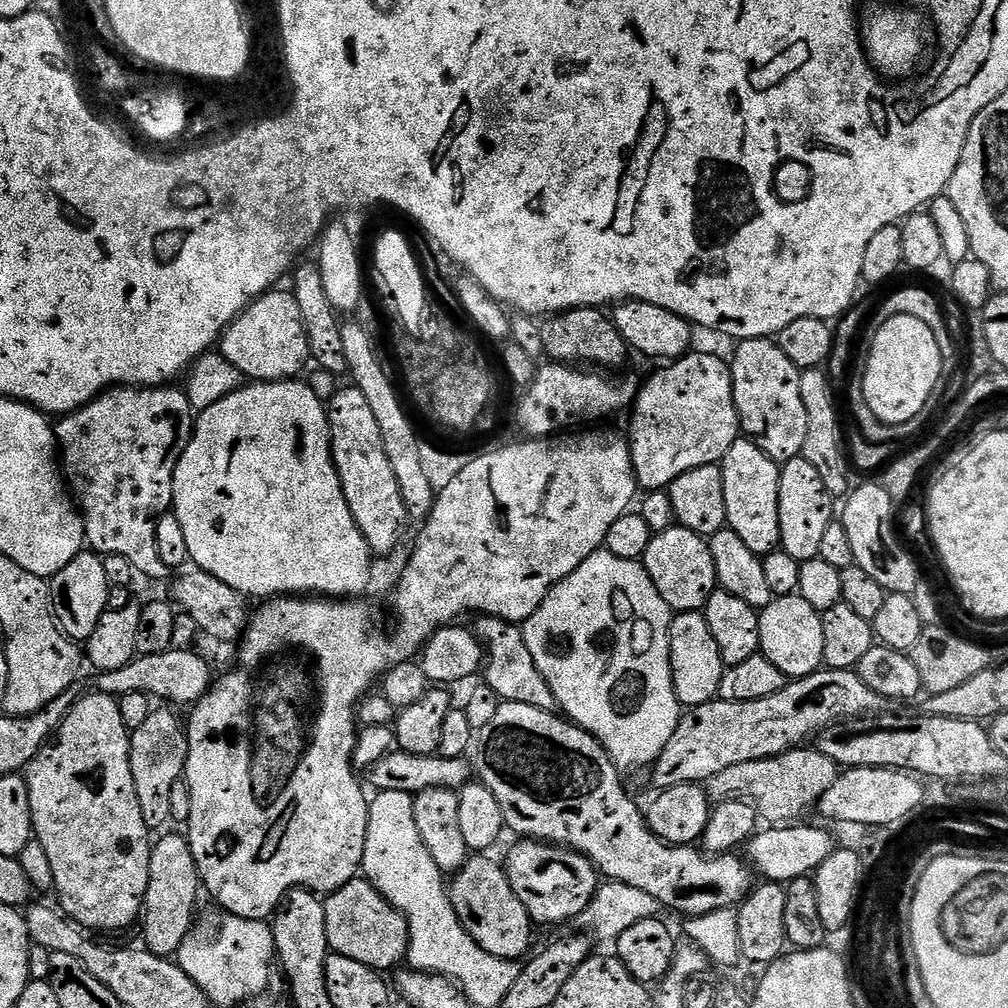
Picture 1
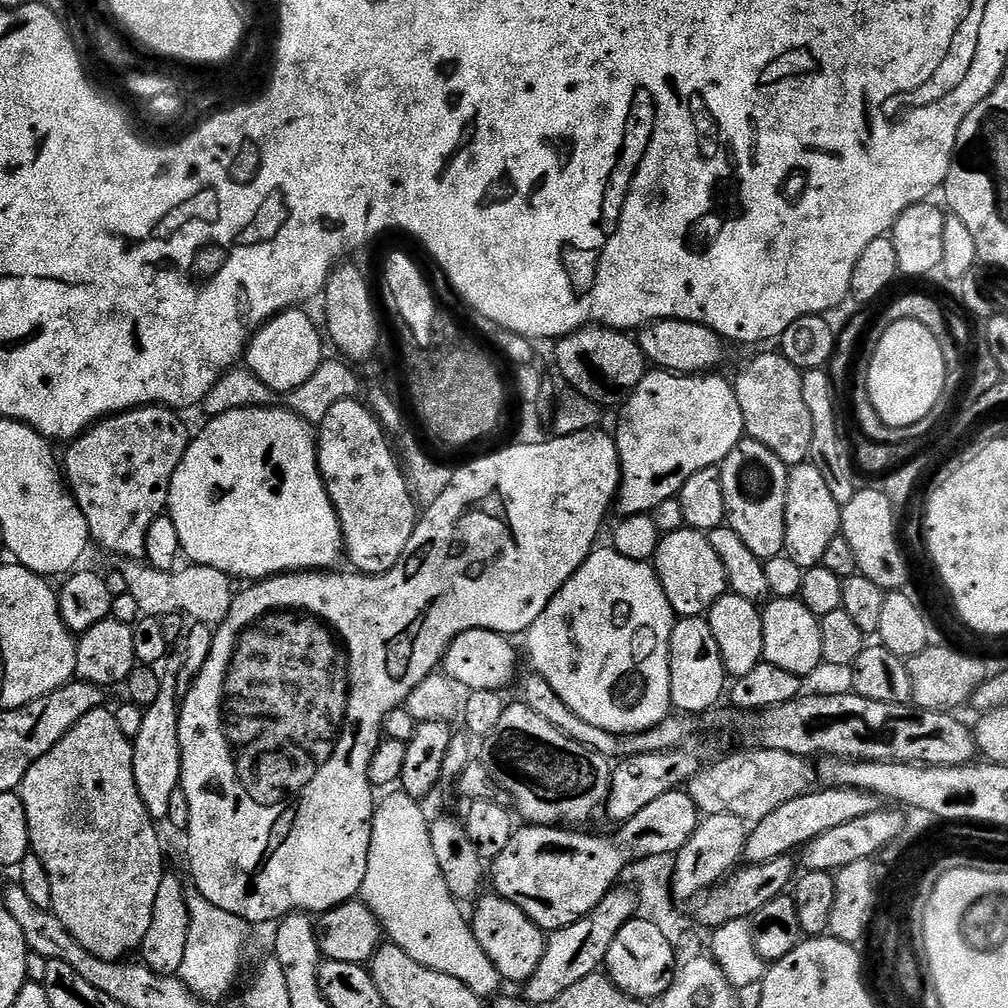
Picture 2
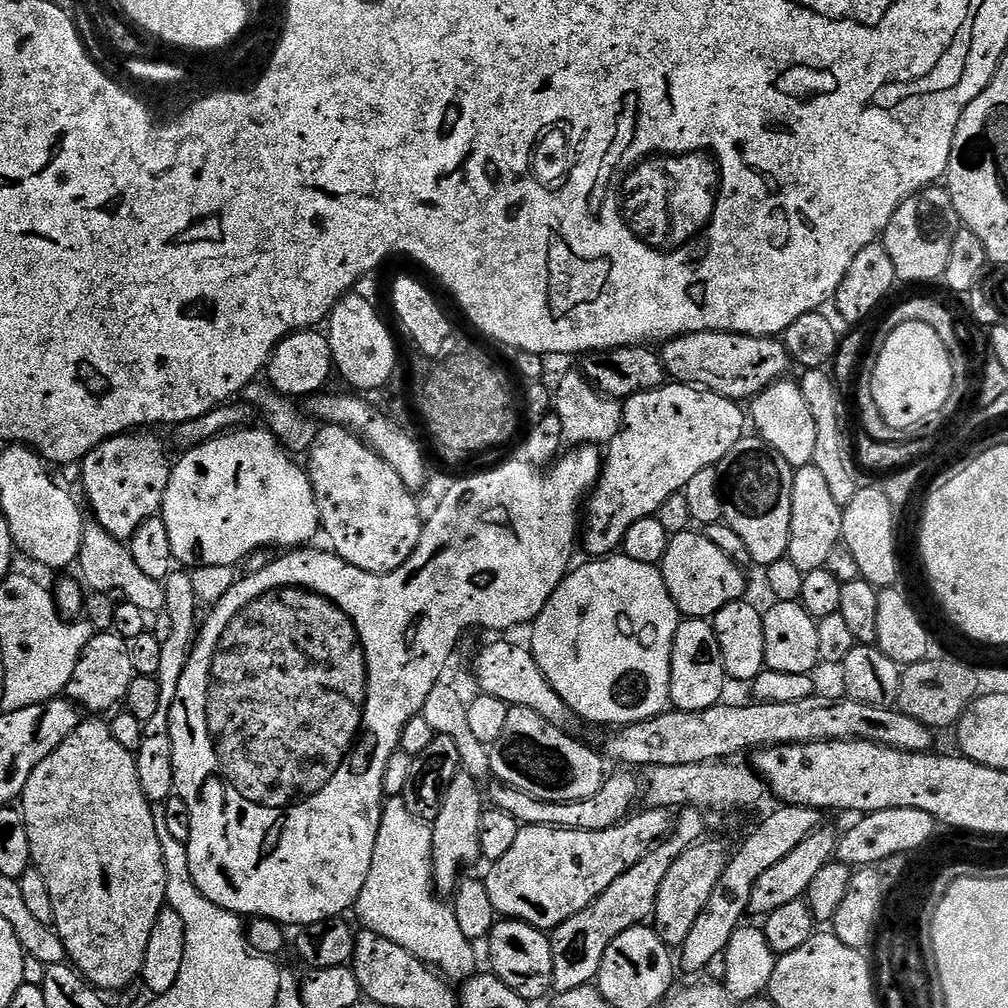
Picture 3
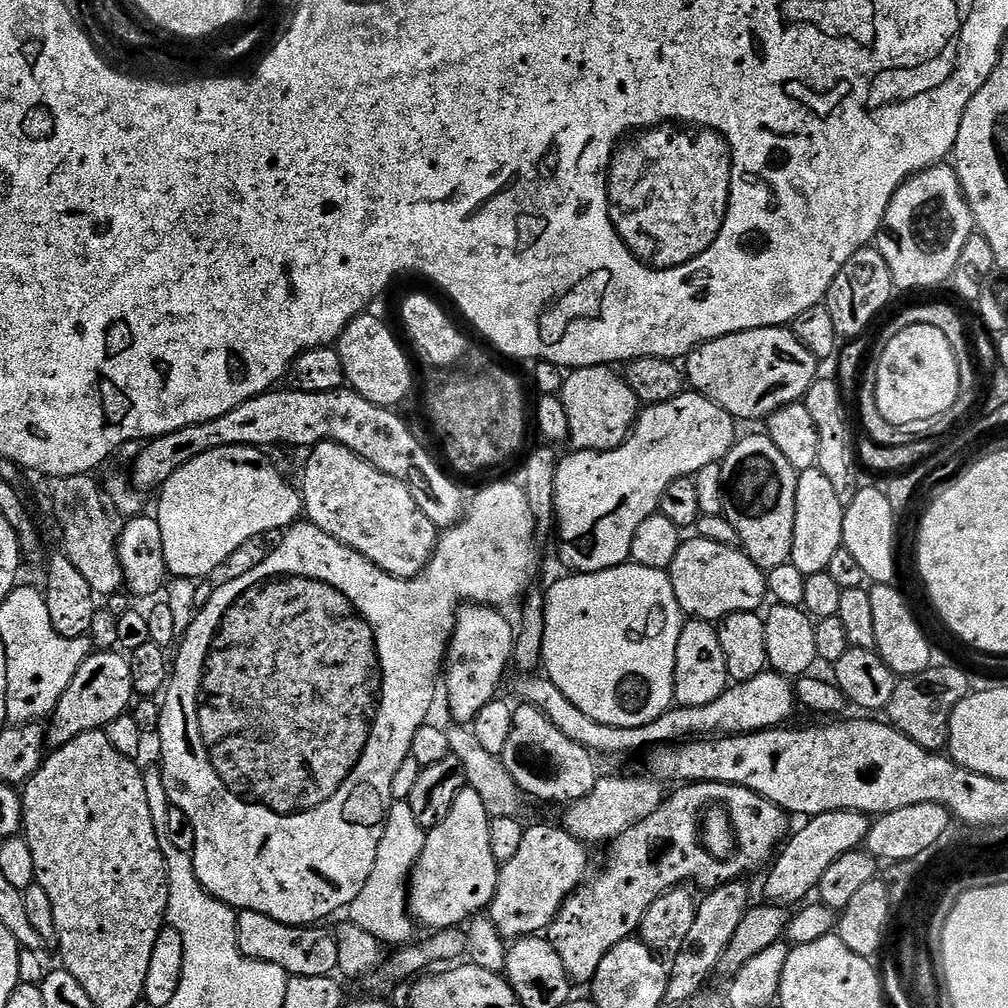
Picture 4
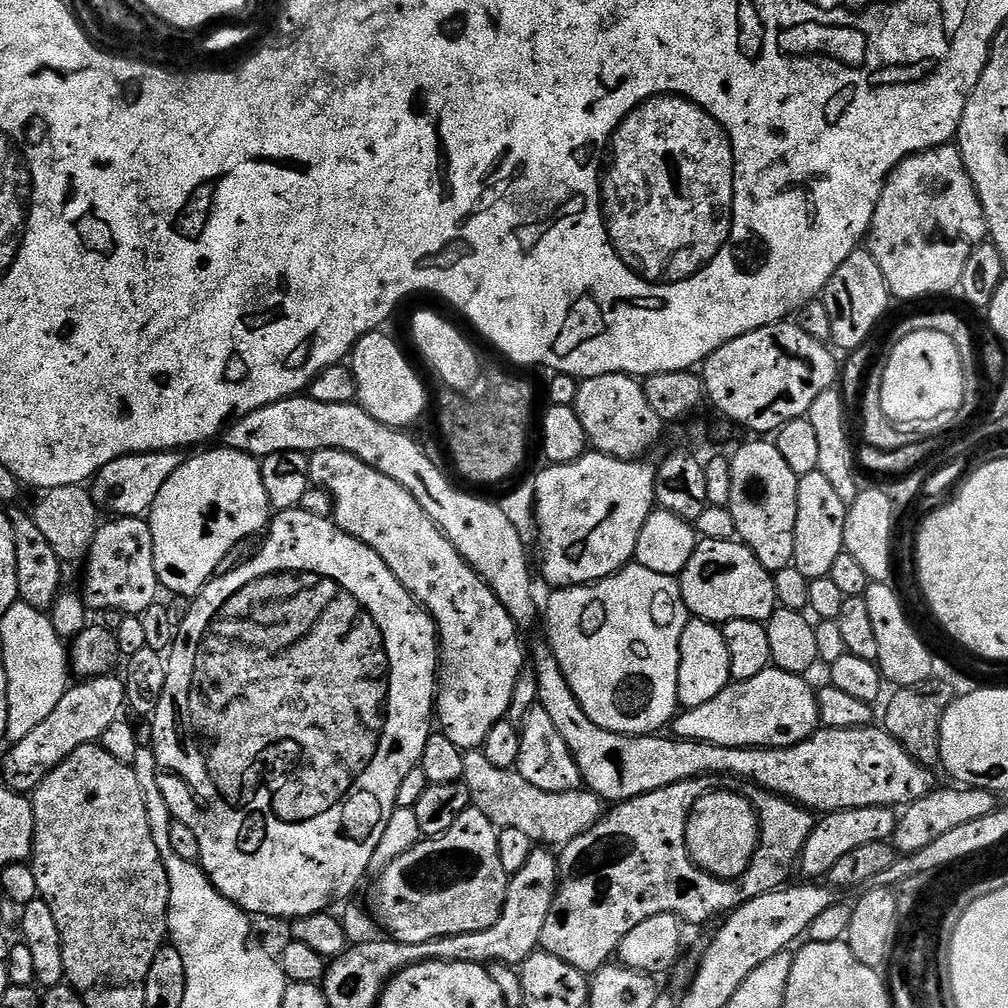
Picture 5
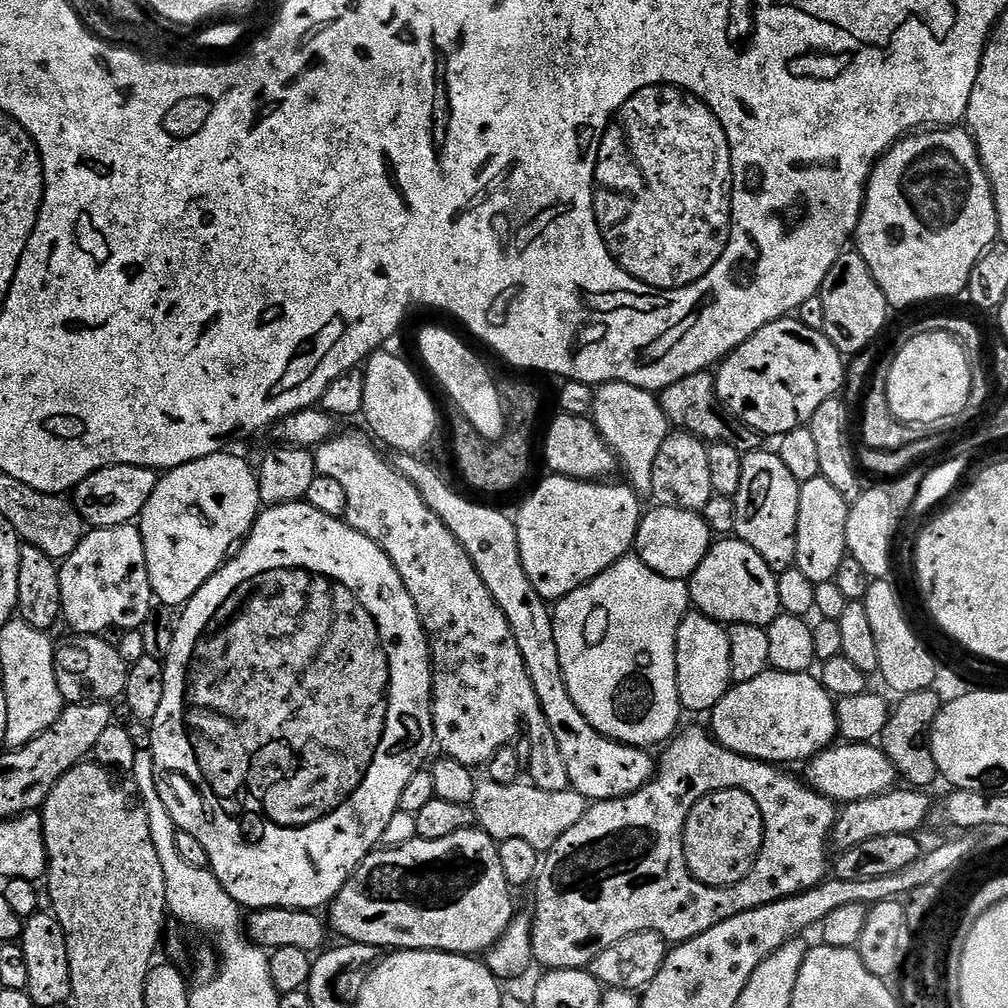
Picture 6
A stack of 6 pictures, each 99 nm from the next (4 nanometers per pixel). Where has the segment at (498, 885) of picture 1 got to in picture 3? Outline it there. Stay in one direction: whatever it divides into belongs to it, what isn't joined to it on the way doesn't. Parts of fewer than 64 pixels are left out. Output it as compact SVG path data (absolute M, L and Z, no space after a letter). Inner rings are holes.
M504 918L492 927L486 947L488 947L488 956L492 959L491 971L523 1000L535 1002L542 999L547 992L553 991L554 954L547 931L530 926L521 920Z

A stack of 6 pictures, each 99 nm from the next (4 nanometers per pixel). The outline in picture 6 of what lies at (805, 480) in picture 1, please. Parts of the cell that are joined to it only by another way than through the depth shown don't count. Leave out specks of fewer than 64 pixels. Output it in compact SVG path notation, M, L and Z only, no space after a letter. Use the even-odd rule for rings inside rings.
M824 476L810 478L810 482L801 484L798 494L798 526L796 527L796 563L794 565L810 582L831 584L838 574L838 566L849 556L846 542L846 522L850 502L838 494L832 483Z

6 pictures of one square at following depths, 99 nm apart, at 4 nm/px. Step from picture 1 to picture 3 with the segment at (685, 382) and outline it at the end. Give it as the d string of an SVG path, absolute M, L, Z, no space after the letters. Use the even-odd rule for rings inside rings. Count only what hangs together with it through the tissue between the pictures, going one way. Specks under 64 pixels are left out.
M665 382L660 388L655 388L649 392L639 392L633 396L629 396L623 401L624 417L621 422L620 433L612 440L606 448L606 459L602 464L600 481L596 487L592 489L586 500L586 511L582 516L582 548L585 548L592 558L603 558L611 556L623 545L626 538L626 530L630 530L630 526L634 526L634 522L638 522L647 516L656 516L660 508L666 502L666 498L683 493L684 487L690 482L690 478L694 478L694 474L698 474L698 470L703 468L716 468L722 458L726 458L726 454L730 454L730 450L745 435L746 429L746 412L744 412L739 403L734 400L727 400L725 396L719 396L716 392L701 390L690 384L677 384L675 382Z

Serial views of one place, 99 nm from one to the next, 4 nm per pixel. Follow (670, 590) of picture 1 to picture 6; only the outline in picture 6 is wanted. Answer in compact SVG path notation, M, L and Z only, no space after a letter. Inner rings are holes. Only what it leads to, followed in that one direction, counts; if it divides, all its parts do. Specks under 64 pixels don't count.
M720 538L702 558L702 566L687 581L688 594L695 611L725 626L749 624L767 628L782 613L778 602L777 573L754 550L739 538Z

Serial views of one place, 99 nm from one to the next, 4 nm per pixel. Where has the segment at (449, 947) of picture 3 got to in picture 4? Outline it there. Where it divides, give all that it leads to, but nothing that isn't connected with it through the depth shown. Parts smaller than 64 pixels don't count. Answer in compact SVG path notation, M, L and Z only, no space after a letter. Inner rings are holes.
M407 802L393 803L379 829L378 858L374 858L374 870L366 878L366 886L346 909L347 919L354 926L362 926L366 934L372 934L385 946L404 946L413 939L414 921L408 911L408 877L422 854L426 830L414 822L414 810Z

